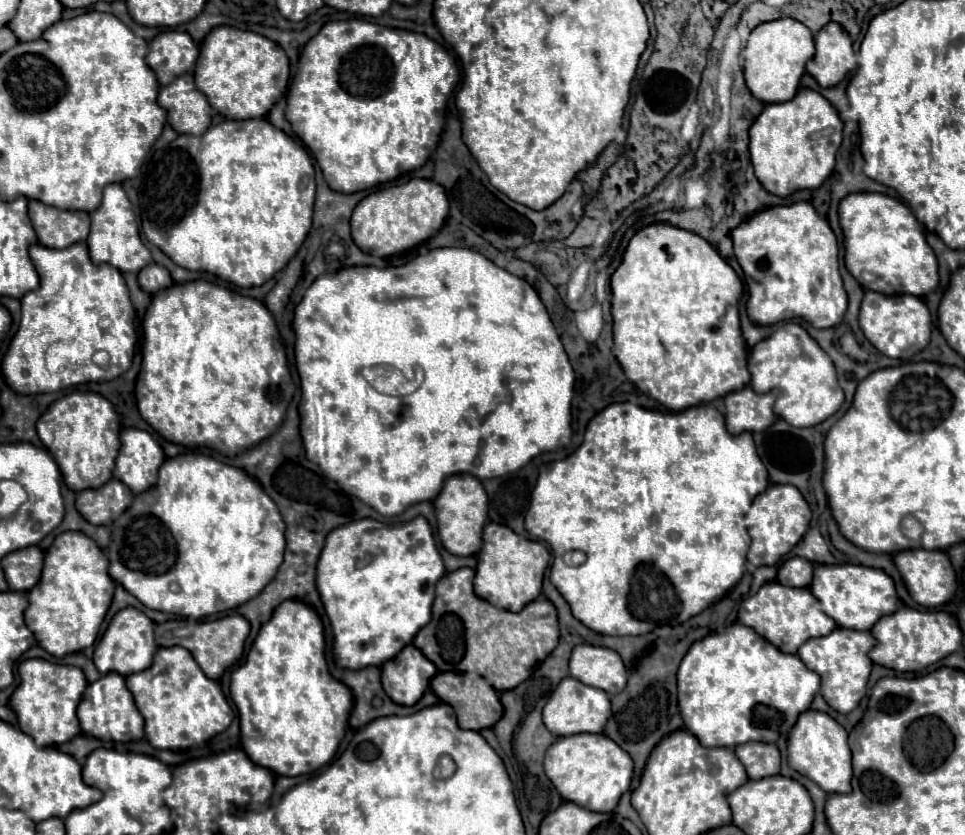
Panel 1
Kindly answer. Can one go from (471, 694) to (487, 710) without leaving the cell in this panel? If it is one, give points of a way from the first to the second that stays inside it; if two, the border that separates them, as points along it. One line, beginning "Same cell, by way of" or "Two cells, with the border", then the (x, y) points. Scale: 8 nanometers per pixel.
Same cell, by way of (474, 706)

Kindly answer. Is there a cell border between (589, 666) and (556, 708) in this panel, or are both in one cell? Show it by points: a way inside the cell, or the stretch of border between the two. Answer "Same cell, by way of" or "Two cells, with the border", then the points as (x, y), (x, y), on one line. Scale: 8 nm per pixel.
Two cells, with the border (569, 675), (573, 679), (589, 685), (589, 687), (602, 689), (610, 696)

